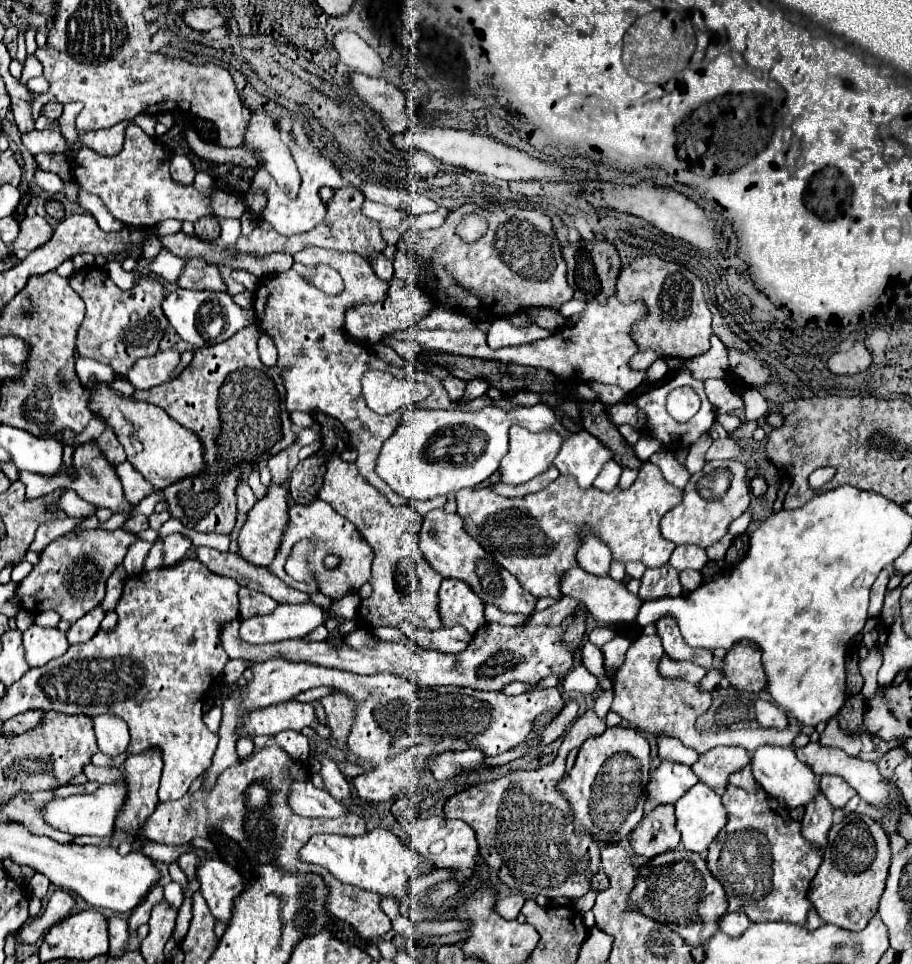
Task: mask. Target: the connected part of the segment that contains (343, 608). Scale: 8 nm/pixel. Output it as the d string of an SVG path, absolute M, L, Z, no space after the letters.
M352 593L342 599L334 599L328 609L328 615L340 617L340 619L354 619L358 613L358 607L360 607L360 597L358 593Z

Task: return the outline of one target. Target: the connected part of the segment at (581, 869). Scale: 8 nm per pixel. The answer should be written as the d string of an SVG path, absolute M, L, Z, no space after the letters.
M590 709L572 723L566 739L560 745L558 757L550 765L544 765L534 771L510 771L504 777L470 787L446 801L444 817L460 819L476 831L482 859L486 861L486 865L490 869L494 869L498 873L500 881L504 885L508 885L512 891L532 895L532 897L544 895L548 899L558 899L558 897L580 899L590 891L590 875L594 875L594 871L598 871L600 849L598 849L598 843L594 843L592 839L582 839L574 833L574 823L570 819L568 803L566 803L566 799L562 799L562 795L558 795L556 783L566 773L564 765L566 765L568 753L574 747L580 747L588 737L604 733L604 731L606 731L604 719L596 717L596 713Z

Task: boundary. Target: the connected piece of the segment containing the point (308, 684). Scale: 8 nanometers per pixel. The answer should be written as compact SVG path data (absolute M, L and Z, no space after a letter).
M274 657L264 663L256 663L252 667L254 679L242 689L240 699L226 699L222 705L224 717L220 725L220 743L214 755L214 763L206 769L204 789L214 785L214 777L218 777L226 767L232 767L238 757L234 755L236 739L234 739L234 723L238 723L238 711L242 707L268 707L274 703L290 701L298 693L312 687L332 687L338 693L348 695L354 701L354 723L350 727L348 747L358 755L358 759L370 759L374 765L366 771L366 775L354 779L356 793L370 803L386 803L396 795L404 793L412 783L418 783L422 775L422 765L430 761L434 753L442 751L464 751L464 749L480 749L484 755L498 755L512 747L516 747L534 725L536 717L558 713L564 707L560 691L540 689L532 693L520 695L504 695L490 691L474 691L474 689L458 689L458 687L438 687L434 691L422 691L406 679L398 679L398 675L354 675L340 669L310 665L302 661L288 661L284 657Z

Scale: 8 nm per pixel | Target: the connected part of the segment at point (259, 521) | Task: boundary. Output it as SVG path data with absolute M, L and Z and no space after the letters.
M284 485L278 487L270 487L268 495L264 499L260 499L254 509L248 513L248 519L238 535L238 555L248 561L250 565L256 567L264 567L270 563L270 559L274 559L282 531L286 527L286 511L288 511L288 499L290 499L290 491Z

